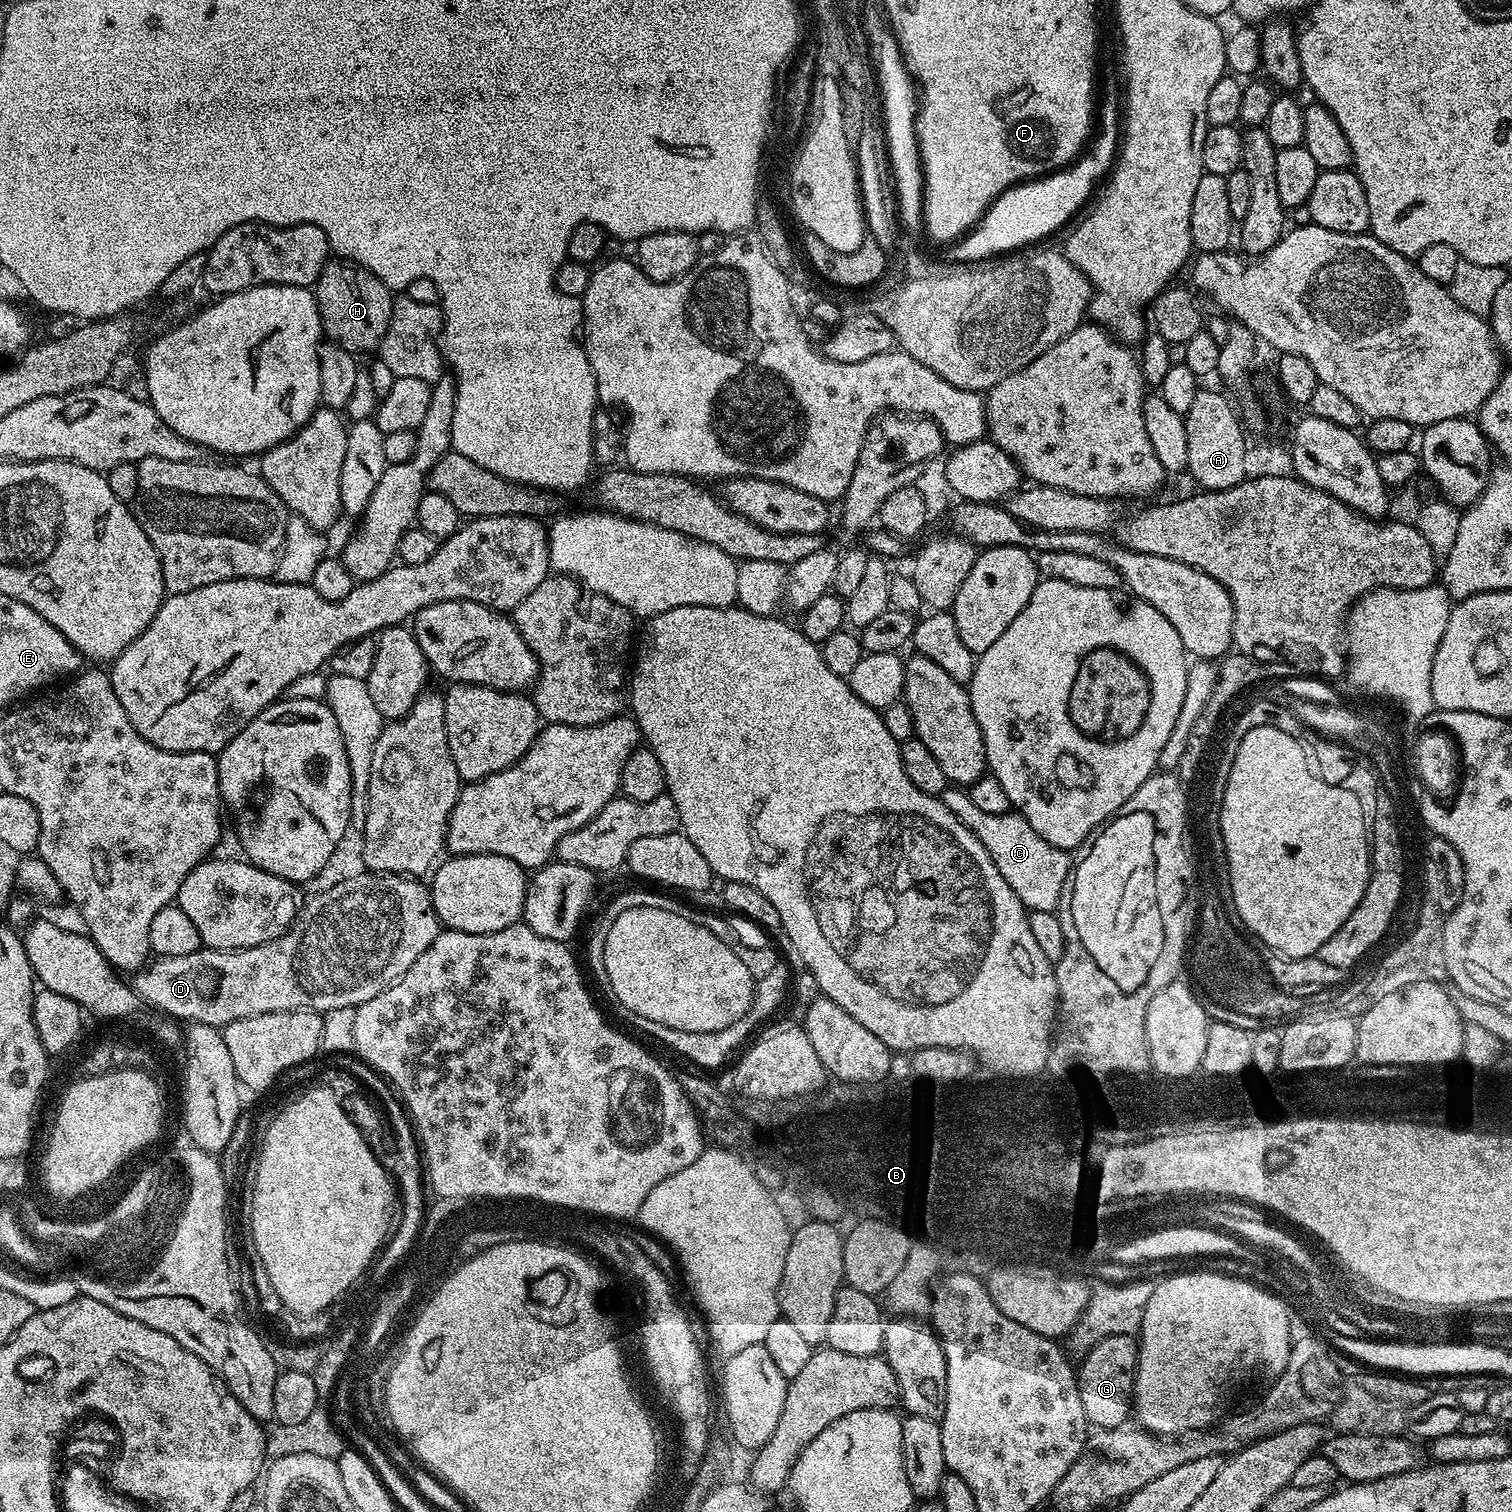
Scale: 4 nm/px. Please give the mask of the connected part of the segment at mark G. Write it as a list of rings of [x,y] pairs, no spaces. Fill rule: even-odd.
[[[1114,1334],[1103,1336],[1091,1345],[1092,1348],[1078,1364],[1076,1385],[1078,1398],[1082,1398],[1082,1410],[1086,1410],[1086,1418],[1093,1429],[1122,1428],[1129,1423],[1134,1412],[1134,1393],[1136,1391],[1136,1363],[1140,1357],[1140,1346],[1135,1335]]]

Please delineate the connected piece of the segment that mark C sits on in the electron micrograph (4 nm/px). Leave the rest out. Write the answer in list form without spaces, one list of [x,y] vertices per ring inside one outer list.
[[[950,786],[942,799],[944,805],[976,835],[978,842],[986,846],[986,854],[990,854],[994,866],[998,866],[998,874],[1006,878],[1006,886],[1018,894],[1025,909],[1033,912],[1056,912],[1059,909],[1070,880],[1069,853],[1065,849],[1050,846],[1050,842],[1046,842],[1046,838],[1042,838],[1042,834],[1038,834],[1038,830],[1034,830],[1034,826],[1030,826],[1030,822],[1026,822],[1026,818],[1015,810],[987,812],[974,806],[967,791],[959,787]]]

